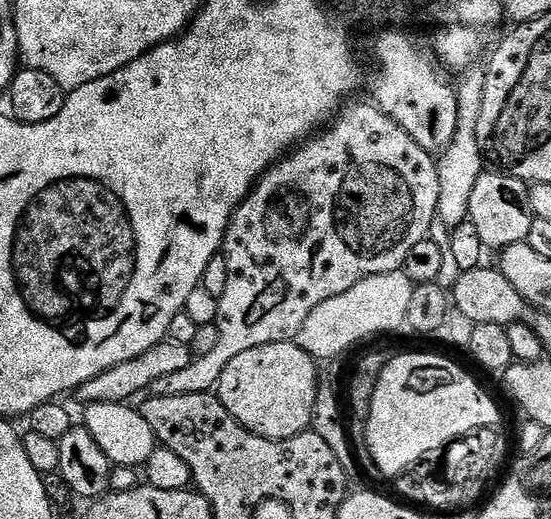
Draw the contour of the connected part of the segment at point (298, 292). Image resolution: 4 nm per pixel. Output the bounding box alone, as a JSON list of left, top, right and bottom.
[152,105,440,396]

